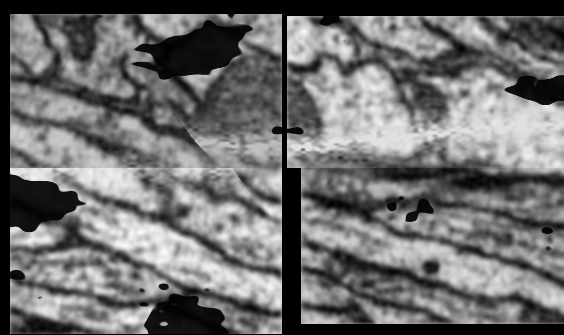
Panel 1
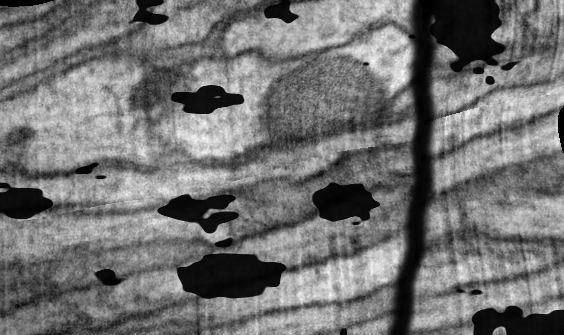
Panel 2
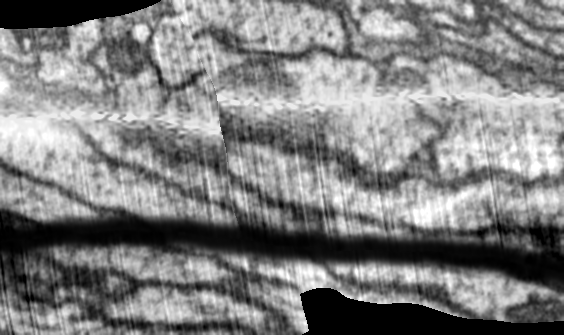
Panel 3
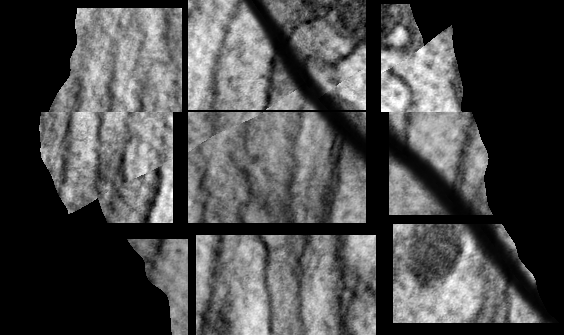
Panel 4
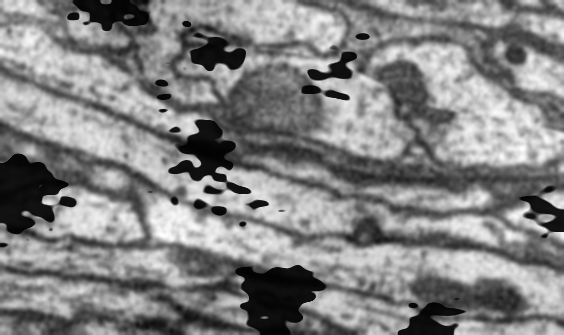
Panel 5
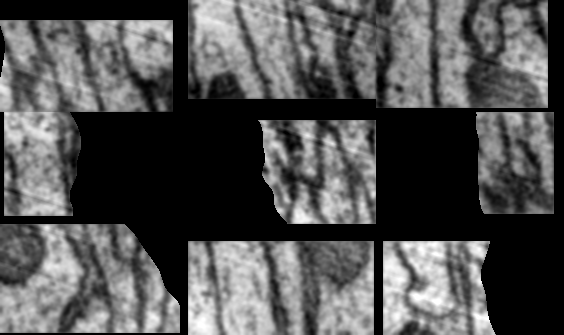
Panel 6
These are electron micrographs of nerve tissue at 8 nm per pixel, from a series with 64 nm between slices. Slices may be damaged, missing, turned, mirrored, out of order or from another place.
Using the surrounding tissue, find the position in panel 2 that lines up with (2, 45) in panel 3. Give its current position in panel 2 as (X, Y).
(559, 4)

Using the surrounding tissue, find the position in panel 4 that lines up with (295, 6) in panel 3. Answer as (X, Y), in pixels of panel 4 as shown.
(450, 171)

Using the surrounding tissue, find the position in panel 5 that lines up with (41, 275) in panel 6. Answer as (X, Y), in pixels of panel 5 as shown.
(423, 74)

